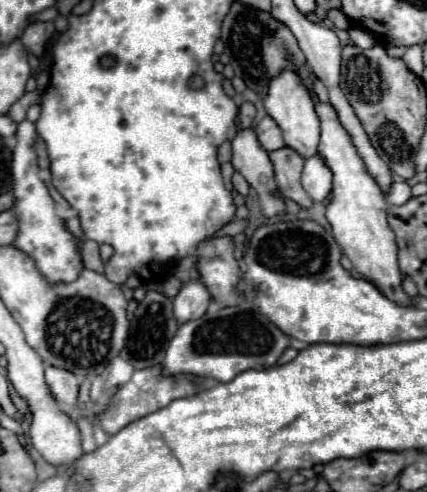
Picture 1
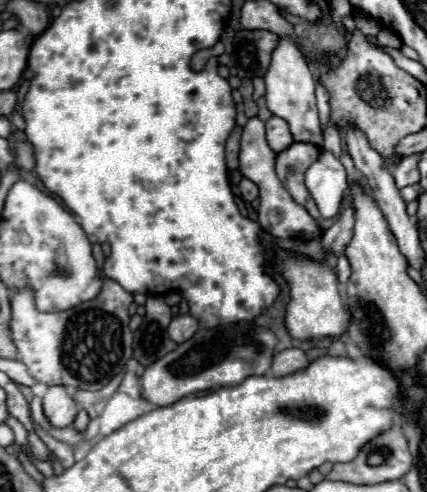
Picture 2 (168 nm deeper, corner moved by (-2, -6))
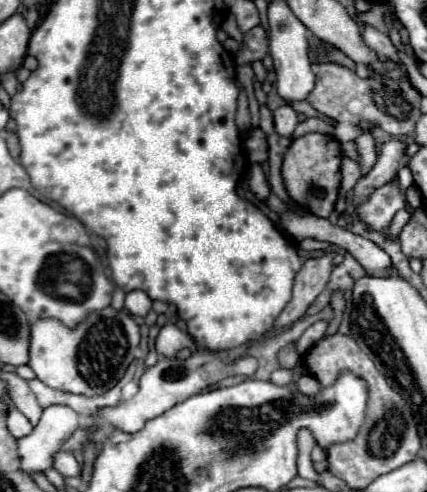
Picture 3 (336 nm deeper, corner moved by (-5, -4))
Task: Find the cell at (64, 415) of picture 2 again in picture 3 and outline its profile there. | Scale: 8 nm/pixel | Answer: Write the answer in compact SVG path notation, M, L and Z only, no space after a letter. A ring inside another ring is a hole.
M49 406L29 436L19 438L19 470L27 476L53 466L53 456L79 428L79 414L67 406Z

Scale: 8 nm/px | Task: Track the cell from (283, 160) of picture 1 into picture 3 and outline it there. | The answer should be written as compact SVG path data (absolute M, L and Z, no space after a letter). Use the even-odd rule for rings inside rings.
M311 132L311 134L305 134L305 136L293 140L285 158L283 158L283 170L281 170L285 188L291 196L291 200L297 206L313 212L315 216L329 218L329 214L335 208L337 196L339 196L341 158L343 158L341 144L329 134Z

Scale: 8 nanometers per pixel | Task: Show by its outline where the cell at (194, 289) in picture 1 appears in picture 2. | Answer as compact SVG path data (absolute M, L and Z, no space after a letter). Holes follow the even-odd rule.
M178 314L172 318L172 322L168 326L168 336L172 336L174 342L182 344L184 340L190 340L194 336L198 326L200 326L198 318L194 318L192 314Z

